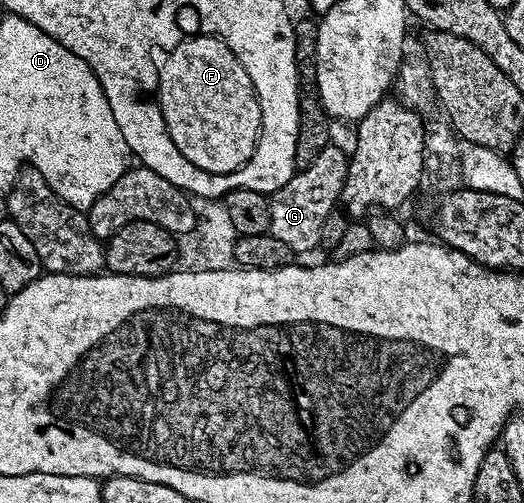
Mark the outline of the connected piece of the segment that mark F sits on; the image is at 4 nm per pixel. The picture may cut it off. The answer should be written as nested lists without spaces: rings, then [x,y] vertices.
[[[209,34],[185,37],[173,45],[166,60],[159,65],[156,99],[164,114],[169,137],[186,161],[206,173],[232,173],[250,160],[261,139],[262,115],[255,87],[247,70],[223,40]]]

